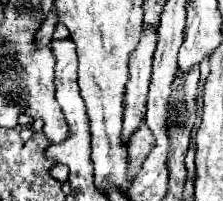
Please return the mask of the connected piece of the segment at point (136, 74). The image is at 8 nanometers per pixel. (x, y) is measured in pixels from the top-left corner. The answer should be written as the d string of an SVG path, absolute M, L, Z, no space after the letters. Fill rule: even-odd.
M142 28L138 46L128 58L128 82L124 88L124 122L122 122L122 142L126 144L134 130L144 120L144 98L148 94L148 78L152 70L152 50L156 46L156 32L152 28Z

